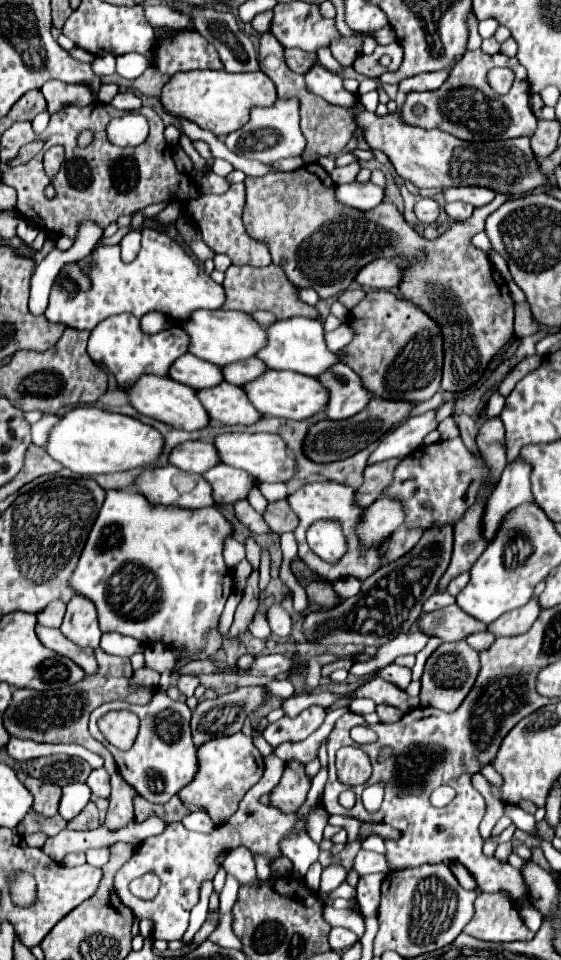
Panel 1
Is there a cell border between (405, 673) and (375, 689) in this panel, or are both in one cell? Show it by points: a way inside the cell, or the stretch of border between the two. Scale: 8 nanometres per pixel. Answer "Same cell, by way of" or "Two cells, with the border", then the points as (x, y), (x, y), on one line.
Two cells, with the border (374, 676), (386, 680), (387, 682), (396, 684), (397, 686), (399, 686), (399, 688), (406, 689)

